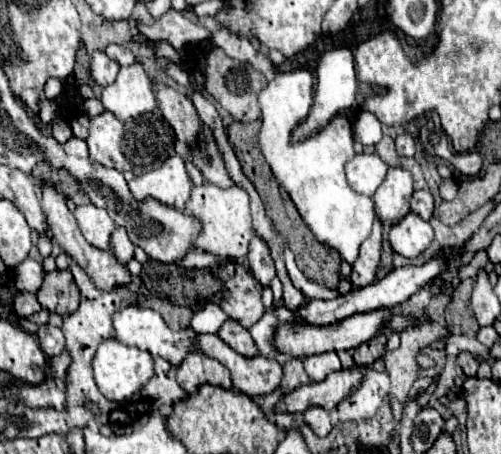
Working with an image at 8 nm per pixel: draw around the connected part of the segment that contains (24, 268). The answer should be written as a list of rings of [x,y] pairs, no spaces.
[[[26,259],[16,267],[16,287],[22,293],[26,293],[26,291],[36,293],[42,285],[42,279],[44,279],[44,269],[34,259]]]

